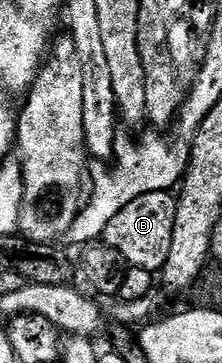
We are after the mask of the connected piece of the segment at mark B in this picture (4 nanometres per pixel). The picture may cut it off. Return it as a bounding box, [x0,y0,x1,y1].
[103,191,177,272]

